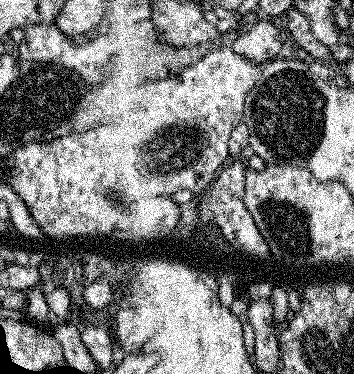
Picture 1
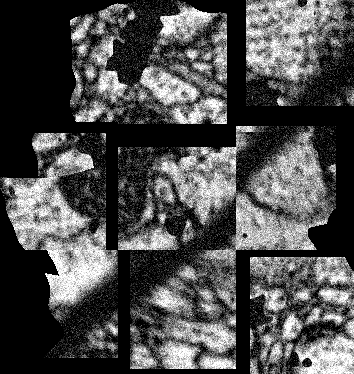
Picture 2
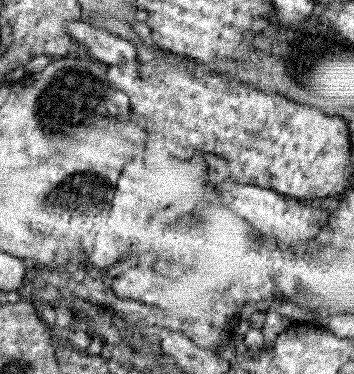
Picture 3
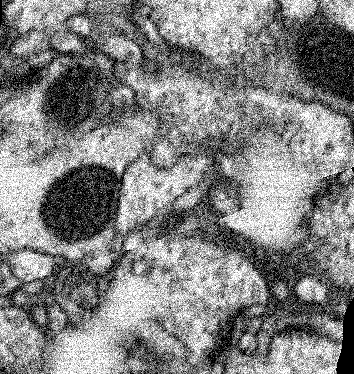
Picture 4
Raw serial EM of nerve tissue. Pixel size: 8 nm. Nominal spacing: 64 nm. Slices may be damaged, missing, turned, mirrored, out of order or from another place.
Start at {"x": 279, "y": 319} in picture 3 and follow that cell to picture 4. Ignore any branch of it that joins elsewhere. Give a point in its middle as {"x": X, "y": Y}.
{"x": 263, "y": 340}

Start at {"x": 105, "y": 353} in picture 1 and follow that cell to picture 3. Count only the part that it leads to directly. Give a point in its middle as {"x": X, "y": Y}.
{"x": 253, "y": 341}

